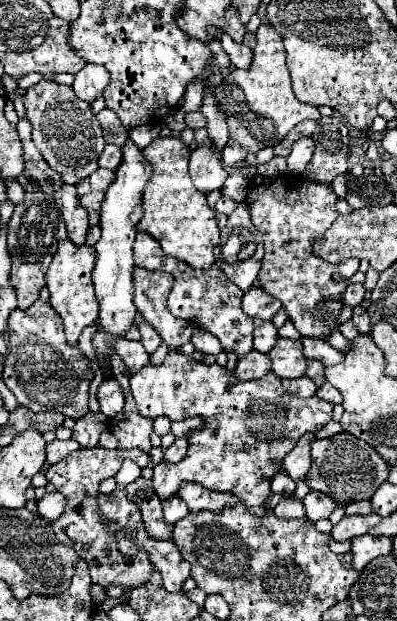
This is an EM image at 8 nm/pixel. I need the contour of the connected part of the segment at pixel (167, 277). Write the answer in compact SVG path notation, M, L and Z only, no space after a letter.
M135 269L135 307L143 313L145 321L157 329L169 349L179 349L191 339L193 325L173 317L165 309L167 295L173 287L173 275L165 271Z

